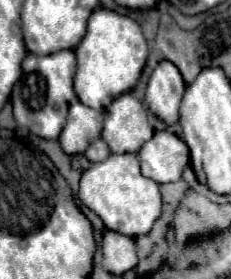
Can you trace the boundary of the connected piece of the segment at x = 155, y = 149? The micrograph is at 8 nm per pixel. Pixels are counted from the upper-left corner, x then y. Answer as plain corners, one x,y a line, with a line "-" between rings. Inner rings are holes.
162,130
154,132
152,140
138,150
138,160
146,178
166,184
180,180
182,170
190,164
190,154
188,146
178,136

